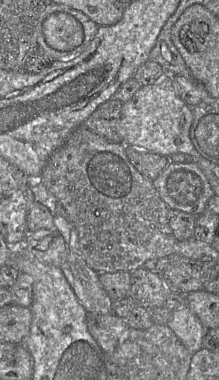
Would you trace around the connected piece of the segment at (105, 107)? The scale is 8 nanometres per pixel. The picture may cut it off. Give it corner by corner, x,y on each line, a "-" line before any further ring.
114,98
100,105
83,123
87,129
114,143
122,143
118,132
123,103

